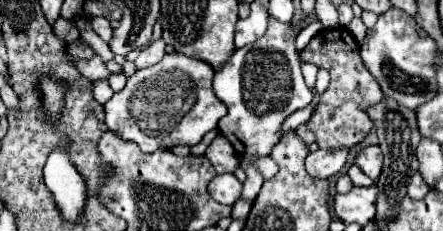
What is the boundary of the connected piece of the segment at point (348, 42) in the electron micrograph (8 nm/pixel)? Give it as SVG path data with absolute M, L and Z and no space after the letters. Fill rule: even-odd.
M348 28L342 30L322 30L318 32L310 44L300 52L300 58L304 62L312 62L316 66L322 66L330 72L330 86L320 96L318 106L308 122L308 128L316 134L316 142L320 148L332 150L342 146L356 146L360 144L372 130L372 120L364 116L364 108L372 102L378 102L382 98L382 90L374 76L368 72L360 58L360 46L354 40L354 36L348 32Z

